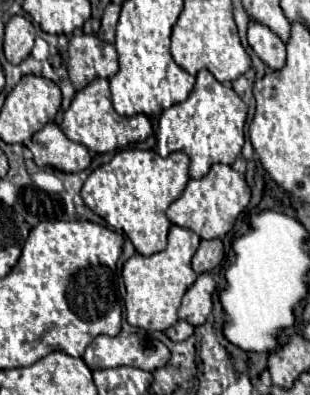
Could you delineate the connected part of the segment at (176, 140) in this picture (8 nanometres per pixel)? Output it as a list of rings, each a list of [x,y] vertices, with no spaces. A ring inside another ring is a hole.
[[[199,70],[193,92],[185,102],[163,110],[157,130],[157,152],[169,156],[171,152],[185,152],[191,158],[191,178],[203,178],[213,164],[233,164],[243,148],[247,106],[231,86],[221,84],[209,70]]]

